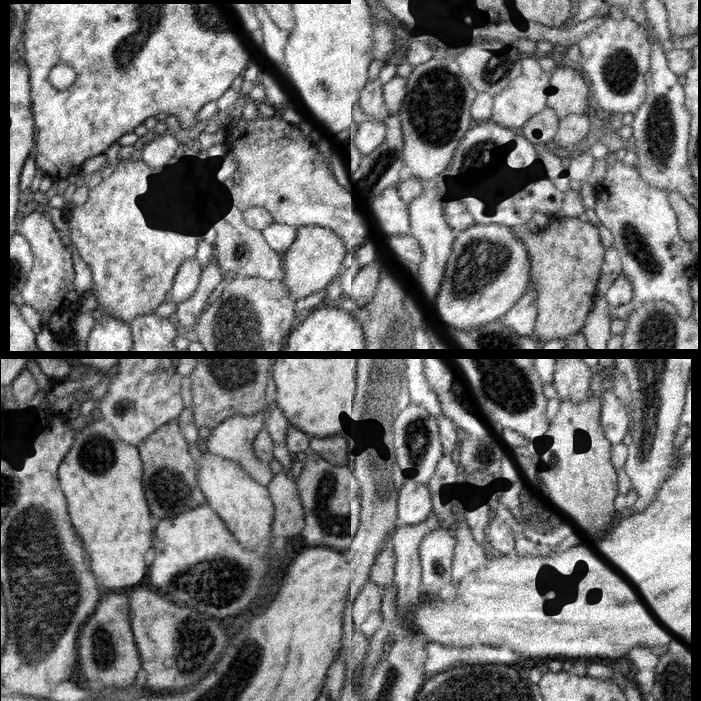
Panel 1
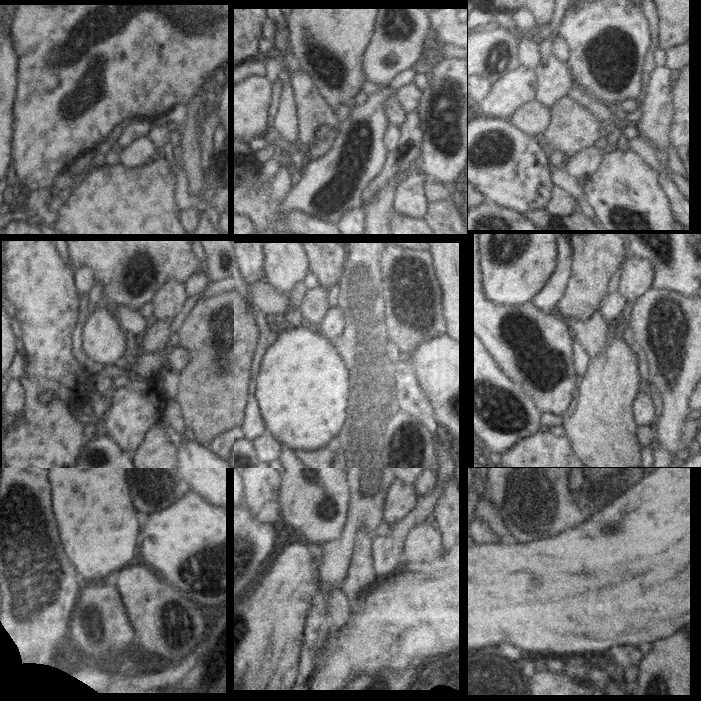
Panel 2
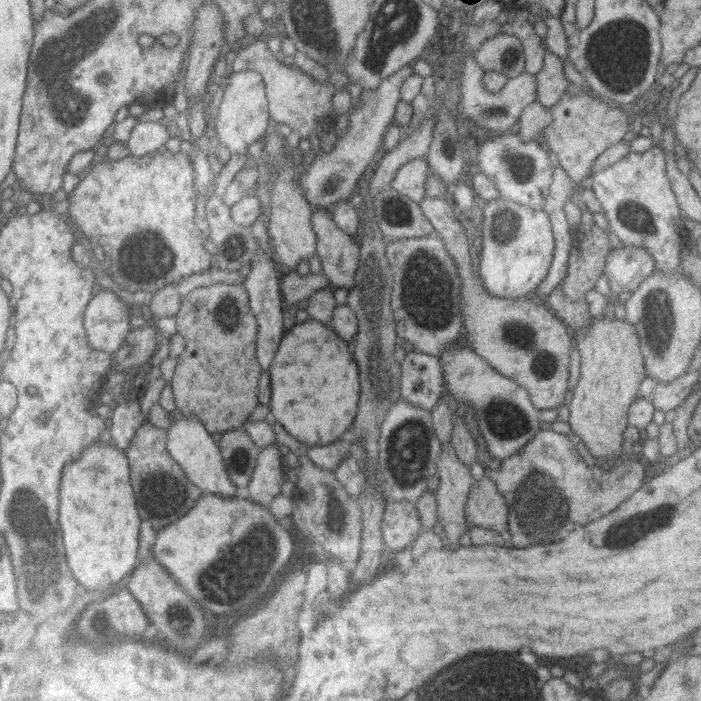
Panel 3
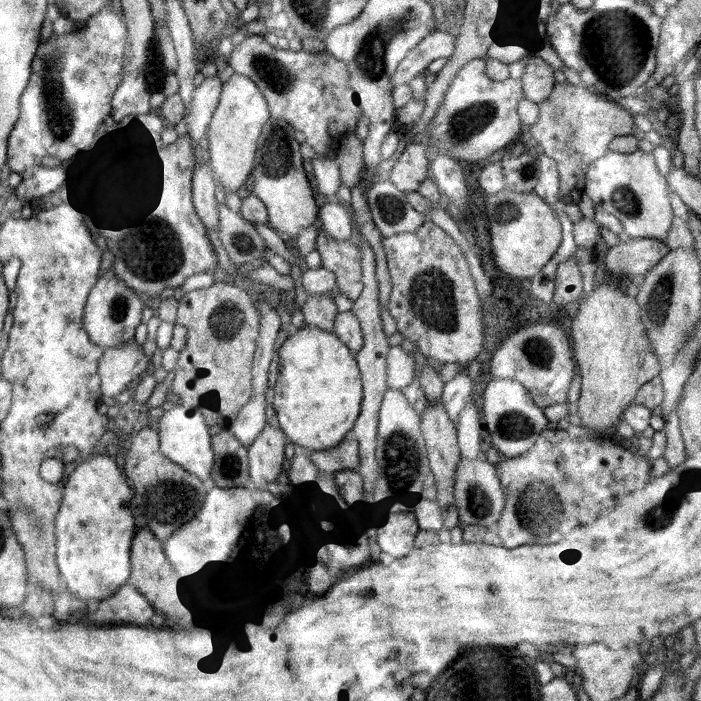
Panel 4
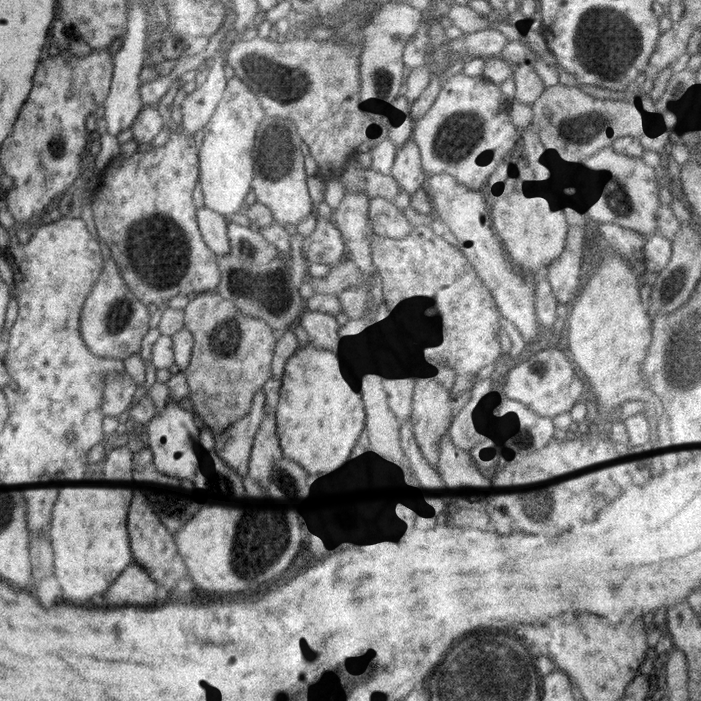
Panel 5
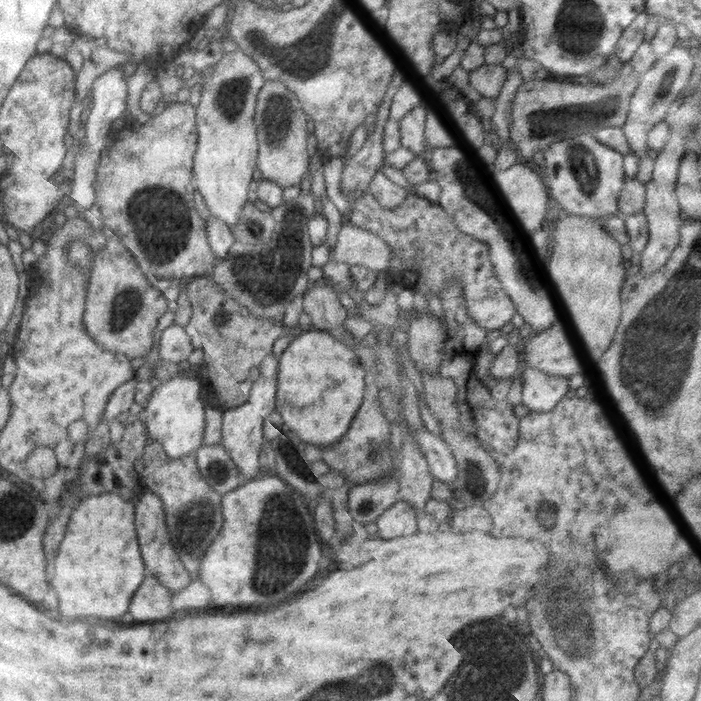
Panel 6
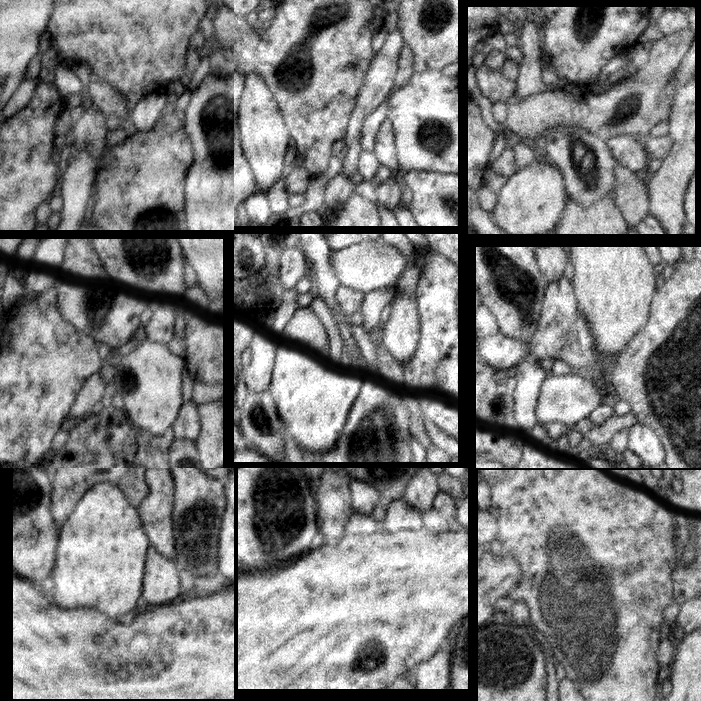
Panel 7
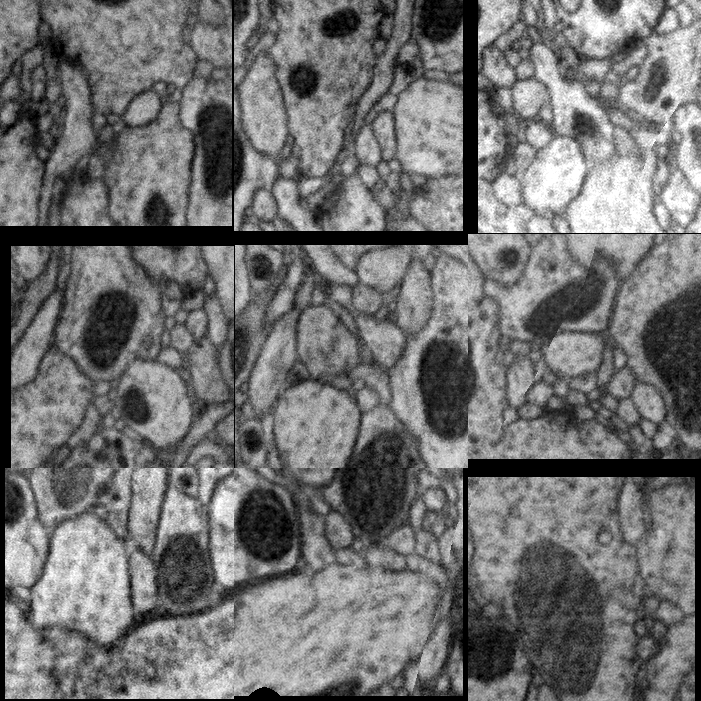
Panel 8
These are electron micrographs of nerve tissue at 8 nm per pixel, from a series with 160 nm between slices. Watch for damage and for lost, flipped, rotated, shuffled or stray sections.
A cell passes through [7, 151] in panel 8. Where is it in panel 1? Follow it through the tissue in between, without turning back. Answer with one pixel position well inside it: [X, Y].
[171, 40]

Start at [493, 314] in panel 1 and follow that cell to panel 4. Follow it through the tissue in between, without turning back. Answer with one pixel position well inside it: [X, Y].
[525, 233]

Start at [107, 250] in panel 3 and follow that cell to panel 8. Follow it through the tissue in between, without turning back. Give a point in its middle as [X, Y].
[149, 179]

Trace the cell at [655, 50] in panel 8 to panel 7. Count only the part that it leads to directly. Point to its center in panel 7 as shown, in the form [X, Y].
[633, 107]

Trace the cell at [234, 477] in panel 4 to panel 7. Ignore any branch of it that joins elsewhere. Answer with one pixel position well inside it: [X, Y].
[185, 462]

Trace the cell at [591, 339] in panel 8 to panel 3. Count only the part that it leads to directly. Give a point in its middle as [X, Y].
[521, 339]

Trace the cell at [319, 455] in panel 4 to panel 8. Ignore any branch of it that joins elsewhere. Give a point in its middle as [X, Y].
[377, 481]

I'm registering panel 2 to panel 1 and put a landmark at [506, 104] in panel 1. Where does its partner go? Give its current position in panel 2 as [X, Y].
[504, 97]

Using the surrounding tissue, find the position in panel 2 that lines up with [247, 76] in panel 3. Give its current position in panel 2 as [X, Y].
[247, 85]

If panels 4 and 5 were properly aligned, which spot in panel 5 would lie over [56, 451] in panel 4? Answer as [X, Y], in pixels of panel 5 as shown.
[57, 463]

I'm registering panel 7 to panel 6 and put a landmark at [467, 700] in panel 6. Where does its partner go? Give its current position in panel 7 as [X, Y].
[458, 677]

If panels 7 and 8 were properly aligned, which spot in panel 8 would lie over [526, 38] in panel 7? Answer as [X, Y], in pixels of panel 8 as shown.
[542, 34]

